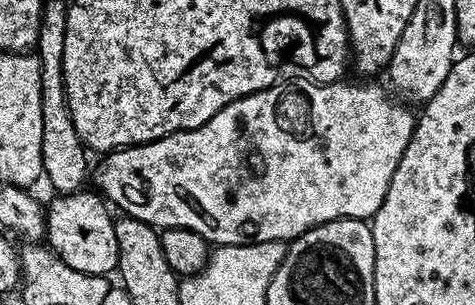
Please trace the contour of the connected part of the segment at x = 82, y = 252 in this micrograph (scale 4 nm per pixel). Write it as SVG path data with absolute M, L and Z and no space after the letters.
M74 192L54 197L54 202L47 206L47 213L43 218L43 231L49 237L47 246L58 257L77 272L85 274L112 275L117 269L117 227L115 218L109 215L110 207L106 199L100 193L85 194L86 192Z

